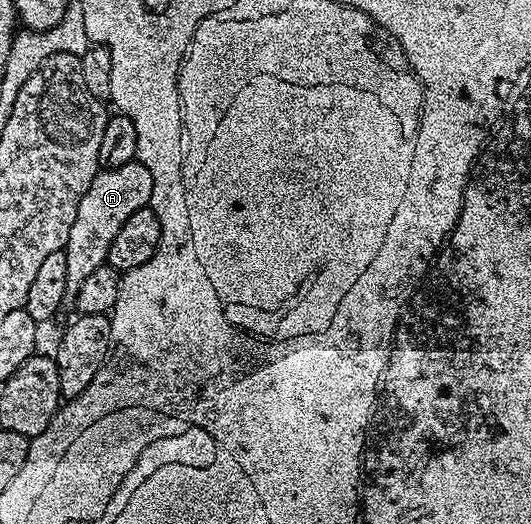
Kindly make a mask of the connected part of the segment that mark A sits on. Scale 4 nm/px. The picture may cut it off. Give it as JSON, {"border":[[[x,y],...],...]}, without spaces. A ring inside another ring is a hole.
{"border":[[[138,160],[121,164],[121,168],[100,169],[93,184],[89,184],[89,192],[85,192],[81,204],[77,204],[77,220],[73,220],[73,229],[69,232],[65,256],[68,295],[74,296],[80,284],[106,263],[109,244],[113,244],[121,224],[125,224],[133,212],[151,206],[154,196],[155,174]]]}

